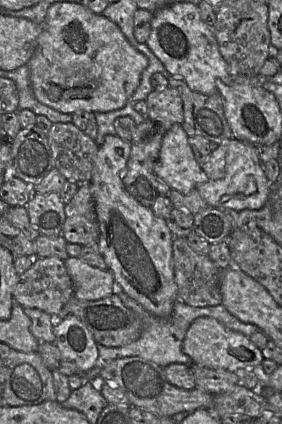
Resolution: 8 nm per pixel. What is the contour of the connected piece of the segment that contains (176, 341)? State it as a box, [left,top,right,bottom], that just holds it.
[98,286,261,368]

